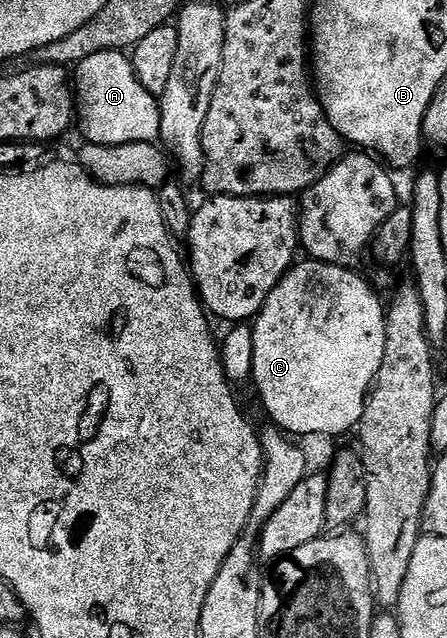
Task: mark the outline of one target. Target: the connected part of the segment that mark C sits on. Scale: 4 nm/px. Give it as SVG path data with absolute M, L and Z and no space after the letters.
M305 259L297 262L288 269L287 274L270 290L262 310L254 318L251 325L253 330L253 368L251 383L256 383L256 392L268 411L271 422L277 429L296 436L340 436L357 427L364 413L364 400L368 396L368 389L372 387L374 378L378 374L378 366L382 366L382 354L386 354L386 304L380 296L356 273L351 267L342 264L323 264L321 260Z

